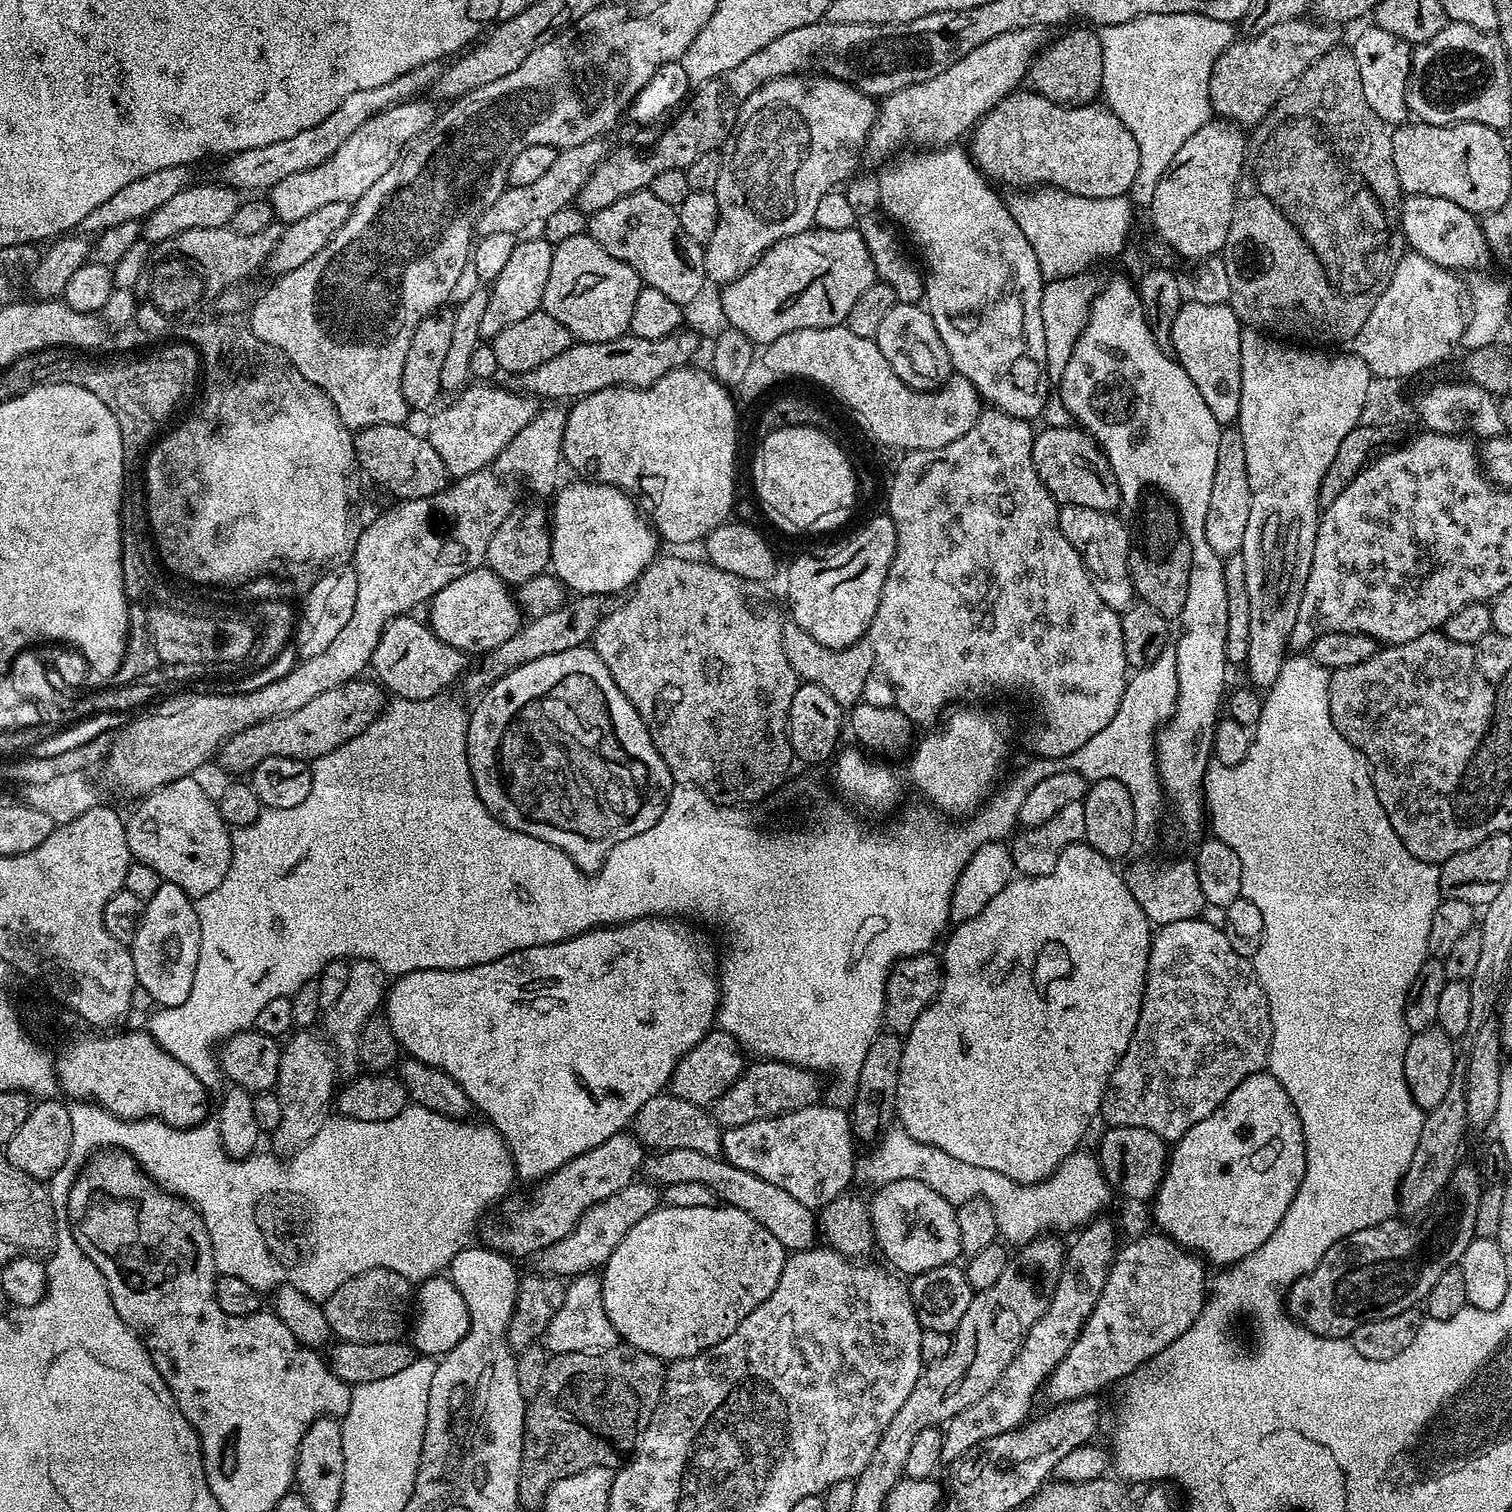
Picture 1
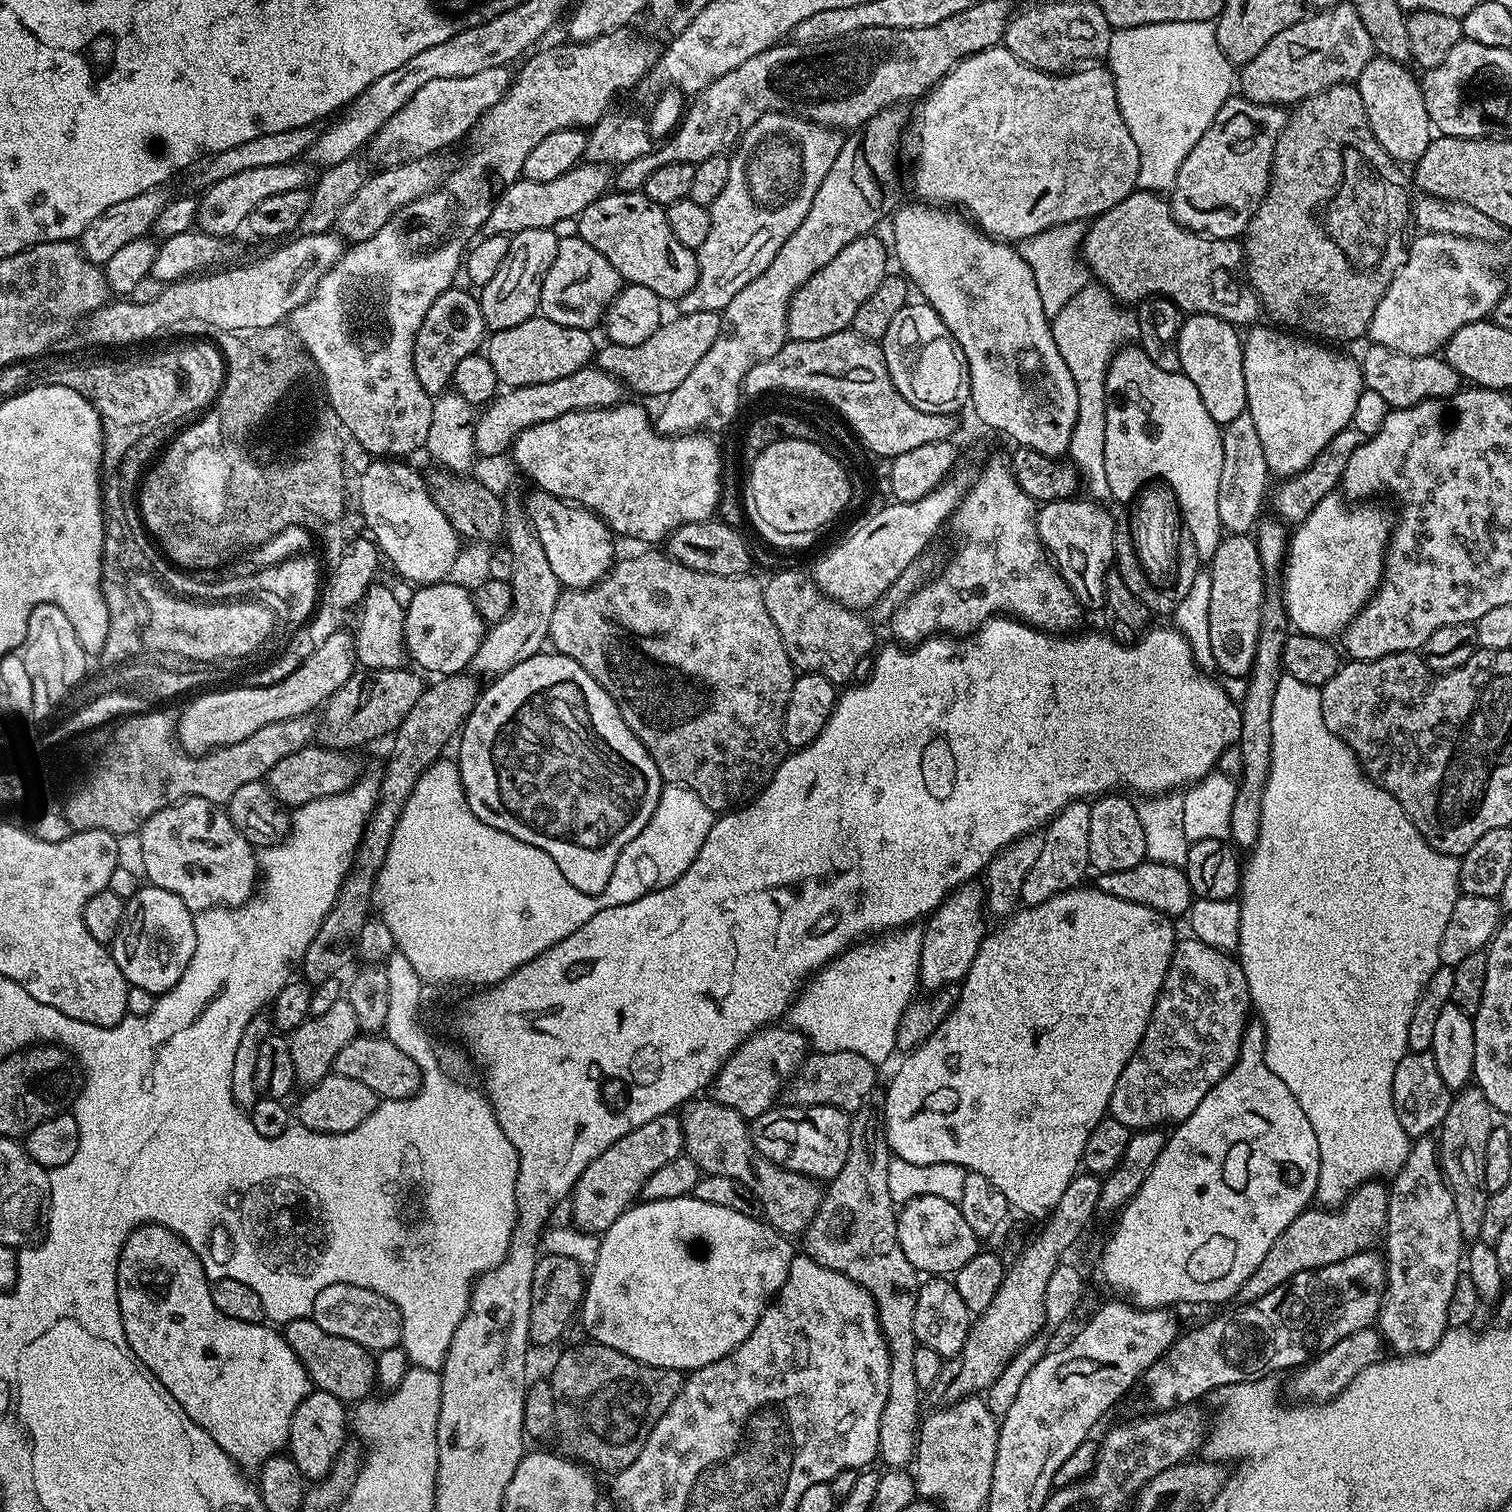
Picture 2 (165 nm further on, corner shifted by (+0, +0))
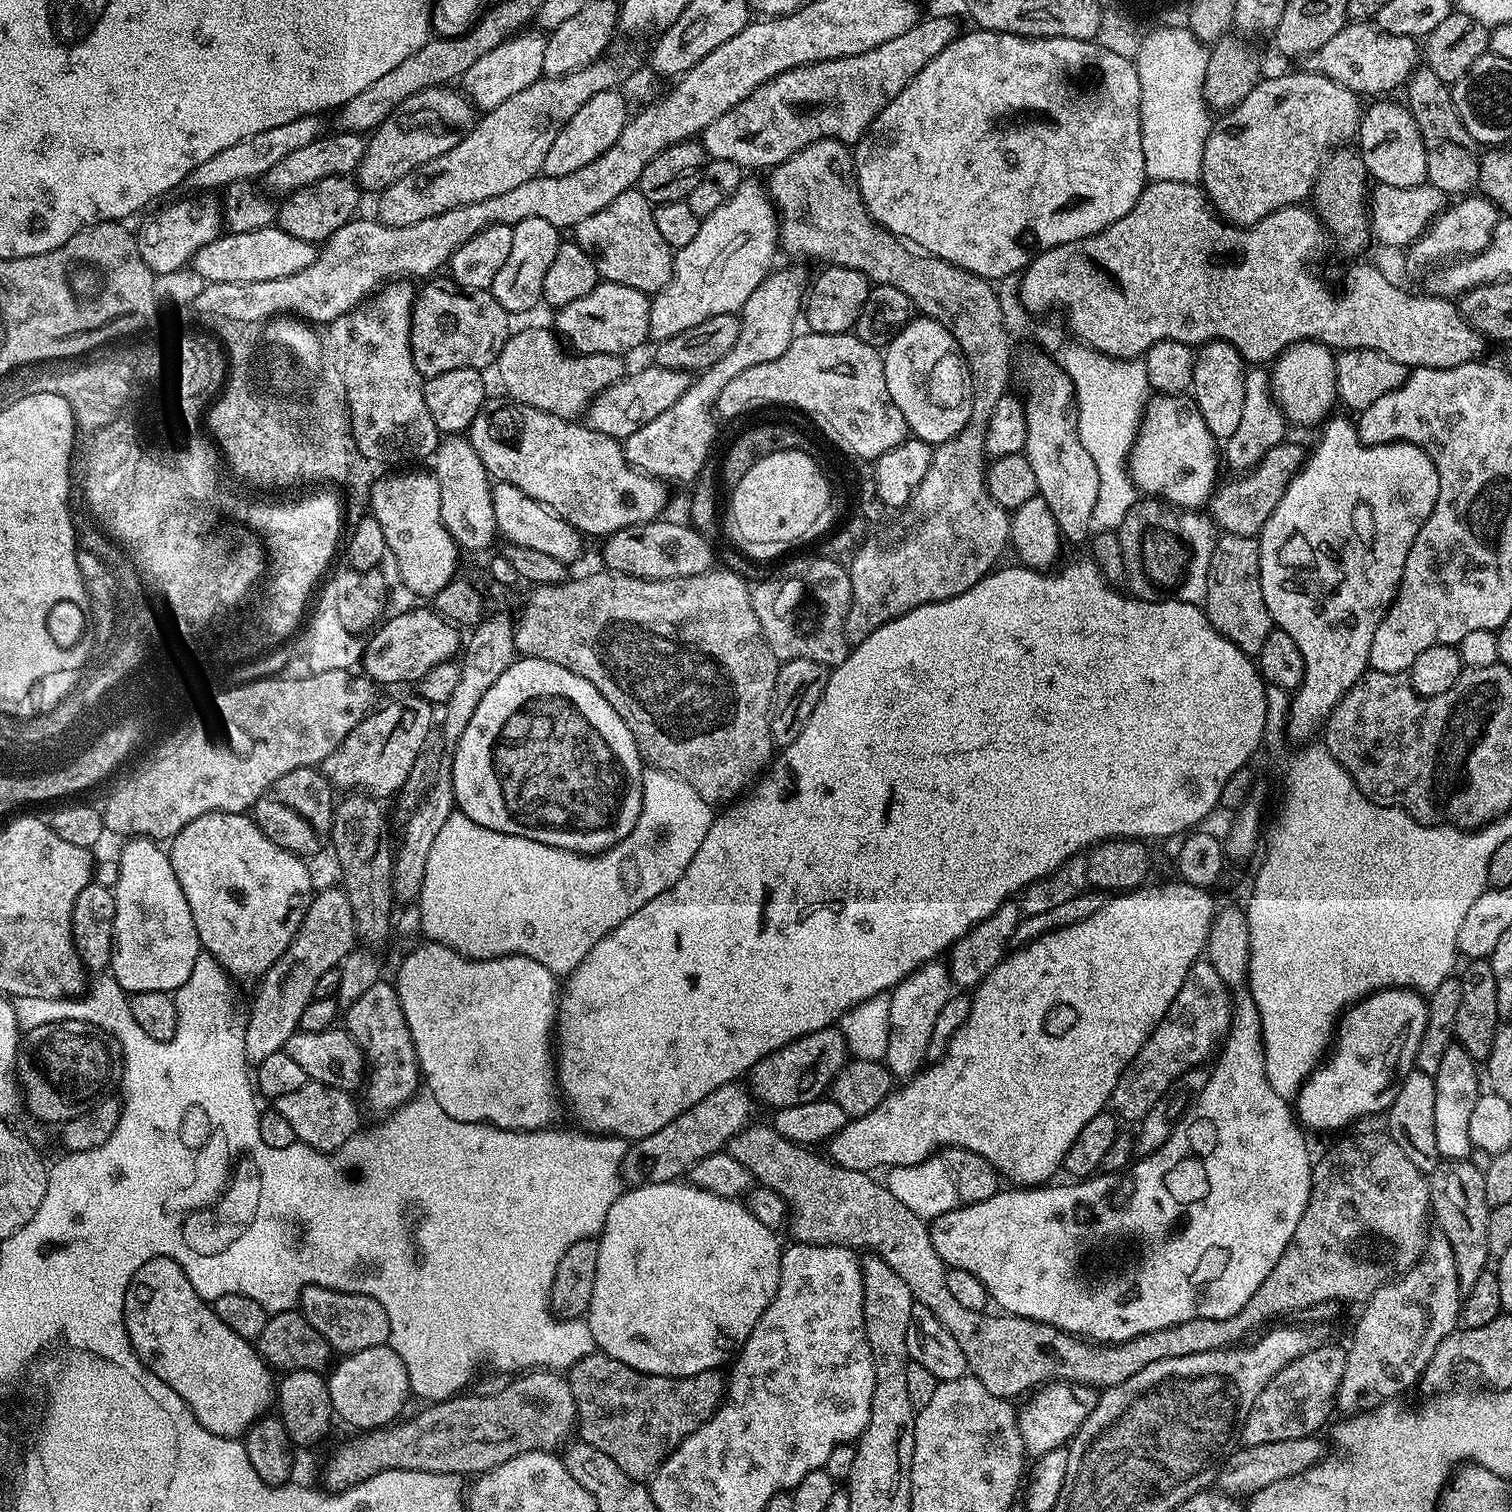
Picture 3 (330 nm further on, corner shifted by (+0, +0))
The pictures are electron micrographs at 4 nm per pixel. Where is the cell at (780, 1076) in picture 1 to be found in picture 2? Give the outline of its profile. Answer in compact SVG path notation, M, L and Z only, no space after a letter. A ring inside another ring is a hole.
M816 1052L809 1055L797 1070L796 1075L788 1081L783 1089L782 1096L789 1105L797 1108L809 1108L810 1106L830 1106L843 1112L854 1114L864 1104L869 1103L872 1091L876 1088L877 1065L871 1064L862 1054L853 1052Z

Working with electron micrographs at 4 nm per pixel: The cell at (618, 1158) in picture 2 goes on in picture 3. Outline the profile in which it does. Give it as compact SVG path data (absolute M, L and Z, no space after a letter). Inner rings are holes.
M733 1082L718 1086L718 1090L706 1094L702 1102L674 1118L674 1122L662 1126L658 1134L635 1141L629 1147L628 1156L624 1160L623 1179L632 1186L676 1182L694 1166L694 1162L721 1151L753 1119L754 1097L742 1085L743 1083Z

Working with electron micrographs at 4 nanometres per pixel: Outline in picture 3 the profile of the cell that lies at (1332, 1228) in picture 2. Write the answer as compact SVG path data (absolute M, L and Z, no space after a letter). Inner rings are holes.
M757 1122L749 1123L748 1127L743 1128L741 1132L726 1145L726 1151L734 1158L738 1158L738 1162L742 1162L742 1166L746 1166L750 1170L753 1179L757 1185L769 1188L778 1193L778 1195L788 1203L790 1209L790 1219L787 1221L786 1228L792 1231L791 1239L797 1244L843 1244L847 1245L848 1240L852 1240L856 1236L856 1232L860 1232L860 1240L868 1247L875 1255L884 1259L886 1264L900 1278L902 1282L906 1282L906 1286L910 1286L912 1291L912 1299L915 1303L926 1306L926 1310L930 1310L930 1314L934 1314L934 1318L938 1318L938 1322L942 1322L942 1326L946 1326L946 1330L950 1330L950 1334L954 1334L954 1342L958 1342L958 1346L962 1350L962 1354L966 1354L966 1362L968 1363L968 1372L978 1378L978 1382L982 1382L982 1386L986 1386L986 1390L990 1390L990 1394L994 1394L1003 1400L1012 1400L1025 1392L1031 1393L1033 1390L1053 1381L1053 1380L1069 1380L1071 1384L1086 1384L1090 1388L1106 1389L1118 1386L1122 1382L1126 1382L1126 1378L1130 1378L1130 1374L1138 1374L1138 1370L1142 1370L1142 1366L1150 1366L1150 1362L1158 1362L1162 1358L1186 1358L1186 1354L1202 1354L1210 1350L1218 1350L1219 1348L1230 1348L1241 1343L1240 1340L1247 1332L1255 1333L1256 1327L1259 1324L1264 1324L1267 1320L1272 1320L1275 1316L1284 1316L1287 1312L1300 1312L1303 1308L1308 1310L1315 1309L1317 1304L1326 1304L1329 1302L1341 1302L1340 1300L1360 1300L1359 1302L1367 1302L1367 1300L1377 1292L1383 1284L1387 1284L1393 1279L1397 1273L1405 1272L1406 1269L1412 1267L1419 1260L1424 1252L1424 1245L1430 1235L1428 1229L1428 1220L1430 1224L1430 1205L1428 1202L1428 1182L1425 1173L1418 1170L1418 1166L1414 1166L1414 1162L1410 1162L1410 1158L1406 1158L1406 1153L1402 1151L1402 1146L1398 1146L1398 1142L1394 1142L1394 1138L1387 1131L1381 1132L1364 1132L1361 1136L1352 1136L1349 1140L1340 1140L1324 1157L1315 1161L1312 1170L1312 1189L1310 1190L1310 1198L1306 1202L1306 1210L1302 1210L1302 1218L1298 1218L1298 1226L1294 1226L1294 1234L1290 1238L1290 1242L1286 1246L1286 1250L1282 1250L1282 1258L1278 1258L1278 1262L1274 1262L1274 1270L1270 1270L1270 1274L1266 1274L1266 1282L1262 1282L1262 1286L1258 1286L1258 1290L1254 1290L1254 1294L1250 1294L1250 1302L1246 1302L1246 1306L1242 1306L1242 1310L1238 1310L1238 1314L1234 1314L1230 1318L1194 1318L1190 1322L1178 1322L1174 1326L1166 1326L1166 1330L1150 1330L1150 1334L1142 1334L1133 1340L1127 1340L1121 1344L1111 1346L1101 1346L1095 1342L1081 1340L1079 1336L1071 1336L1070 1333L1064 1332L1060 1328L1055 1328L1049 1324L1040 1324L1037 1320L1027 1320L1021 1316L1010 1316L1007 1314L996 1314L1000 1316L991 1316L991 1311L971 1312L966 1310L966 1306L961 1306L953 1296L950 1295L950 1290L946 1286L946 1265L943 1258L938 1254L938 1250L934 1250L934 1242L932 1241L932 1233L929 1225L921 1216L914 1214L914 1210L902 1206L902 1202L898 1202L898 1198L894 1198L894 1194L890 1194L890 1190L883 1183L880 1184L876 1180L871 1180L873 1177L866 1172L858 1170L850 1170L843 1168L837 1164L833 1164L831 1159L825 1158L823 1155L815 1156L815 1151L809 1150L807 1147L794 1144L787 1140L782 1134L778 1134L775 1127L764 1124L756 1124Z

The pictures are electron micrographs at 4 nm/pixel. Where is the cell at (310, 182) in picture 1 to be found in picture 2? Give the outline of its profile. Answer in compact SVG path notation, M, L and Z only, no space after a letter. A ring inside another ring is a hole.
M508 68L481 70L466 78L434 78L434 82L426 82L426 86L422 86L422 90L418 90L418 94L414 94L414 98L406 102L402 110L398 110L398 114L394 114L379 128L367 145L366 152L372 155L376 166L391 166L401 161L443 153L443 148L450 147L455 140L463 141L471 133L482 113L494 107L508 93L508 86L513 79L513 73Z

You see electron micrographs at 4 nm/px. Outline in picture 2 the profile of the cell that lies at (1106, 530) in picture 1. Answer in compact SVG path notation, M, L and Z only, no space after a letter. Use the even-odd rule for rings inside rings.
M1091 498L1080 499L1041 503L1036 514L1036 529L1045 552L1060 571L1060 577L1070 586L1076 601L1085 609L1103 609L1106 604L1106 581L1116 559L1116 522L1113 513L1108 513L1103 503Z

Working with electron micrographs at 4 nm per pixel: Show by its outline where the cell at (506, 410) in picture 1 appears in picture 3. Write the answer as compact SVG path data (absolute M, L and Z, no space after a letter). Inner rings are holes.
M651 366L645 372L636 372L625 375L614 386L605 388L591 404L586 413L587 427L601 432L607 436L613 436L615 440L624 442L634 430L638 430L646 422L654 422L662 410L670 410L682 394L691 386L693 377L687 372L679 372L673 368Z

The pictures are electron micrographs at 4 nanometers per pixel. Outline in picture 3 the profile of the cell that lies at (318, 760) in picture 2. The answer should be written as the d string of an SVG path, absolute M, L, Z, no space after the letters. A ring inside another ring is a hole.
M419 694L404 696L393 704L377 707L334 750L322 765L324 777L336 790L359 790L373 798L395 797L403 789L414 762L424 751L429 732L433 731L434 706Z

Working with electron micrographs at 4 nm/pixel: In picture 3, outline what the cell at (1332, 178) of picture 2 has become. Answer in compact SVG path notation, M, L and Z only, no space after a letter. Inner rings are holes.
M1348 146L1333 151L1325 160L1316 185L1312 187L1311 207L1320 218L1321 224L1329 233L1340 239L1340 244L1348 252L1356 252L1370 242L1369 209L1366 197L1370 192L1370 177L1362 162L1359 151L1348 149Z

